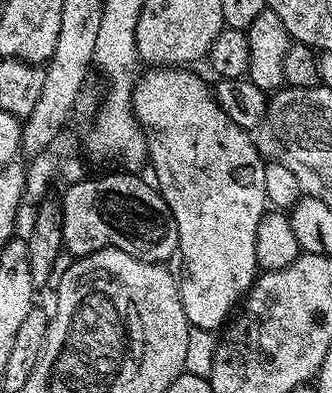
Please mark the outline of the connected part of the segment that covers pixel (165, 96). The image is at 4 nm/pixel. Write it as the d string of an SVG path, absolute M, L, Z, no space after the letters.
M146 69L138 76L134 84L134 92L131 95L133 112L140 126L146 133L147 149L149 151L149 166L153 169L153 182L162 192L168 209L172 209L172 217L178 226L178 255L182 259L182 275L180 271L180 282L178 284L178 296L184 305L184 317L188 317L191 327L199 327L205 331L217 332L235 314L236 308L245 300L250 291L250 286L259 274L258 266L258 226L262 215L268 210L266 194L264 193L264 169L266 163L255 145L251 132L245 131L224 109L220 109L218 100L214 97L211 84L205 83L194 69Z

